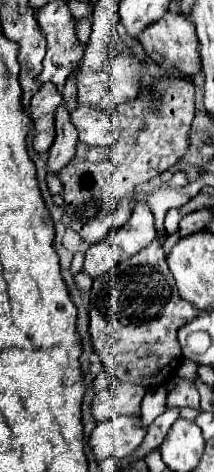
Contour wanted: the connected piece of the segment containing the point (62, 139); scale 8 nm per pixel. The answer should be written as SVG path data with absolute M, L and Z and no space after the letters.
M61 103L55 115L55 127L57 127L57 137L53 147L49 149L49 159L47 167L49 171L59 171L63 165L67 165L75 157L77 149L77 127L71 121L71 111Z

